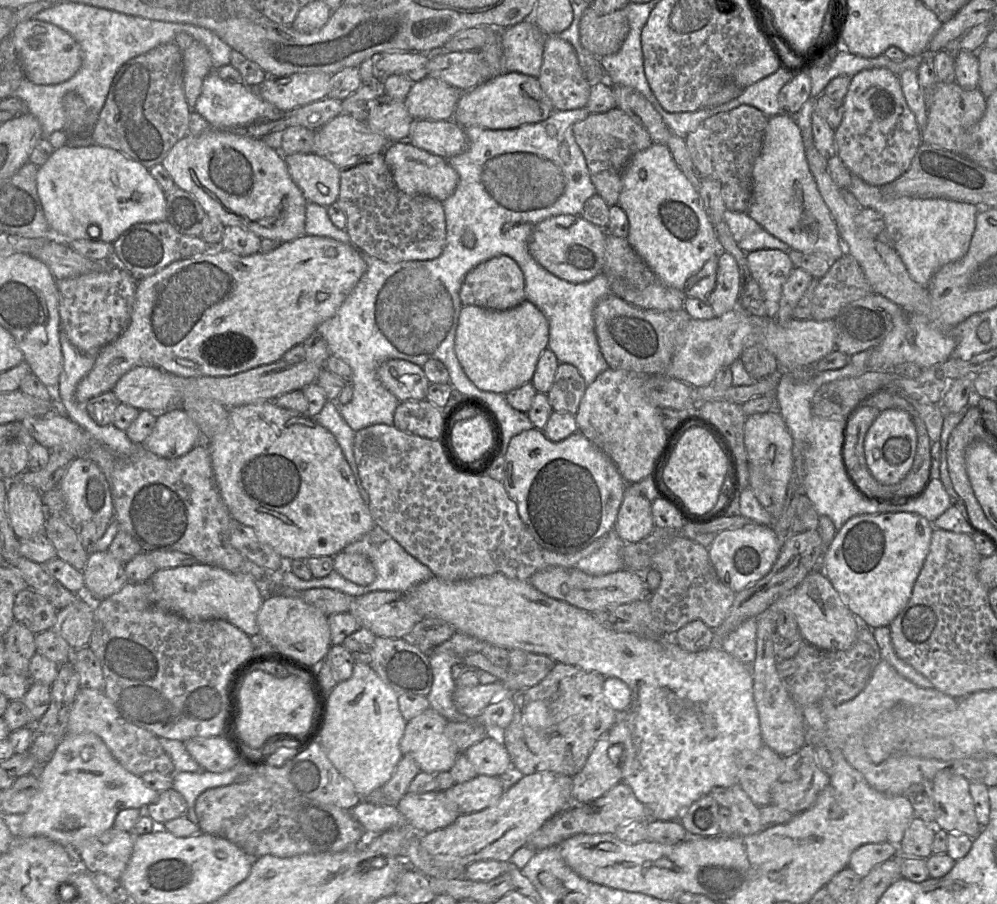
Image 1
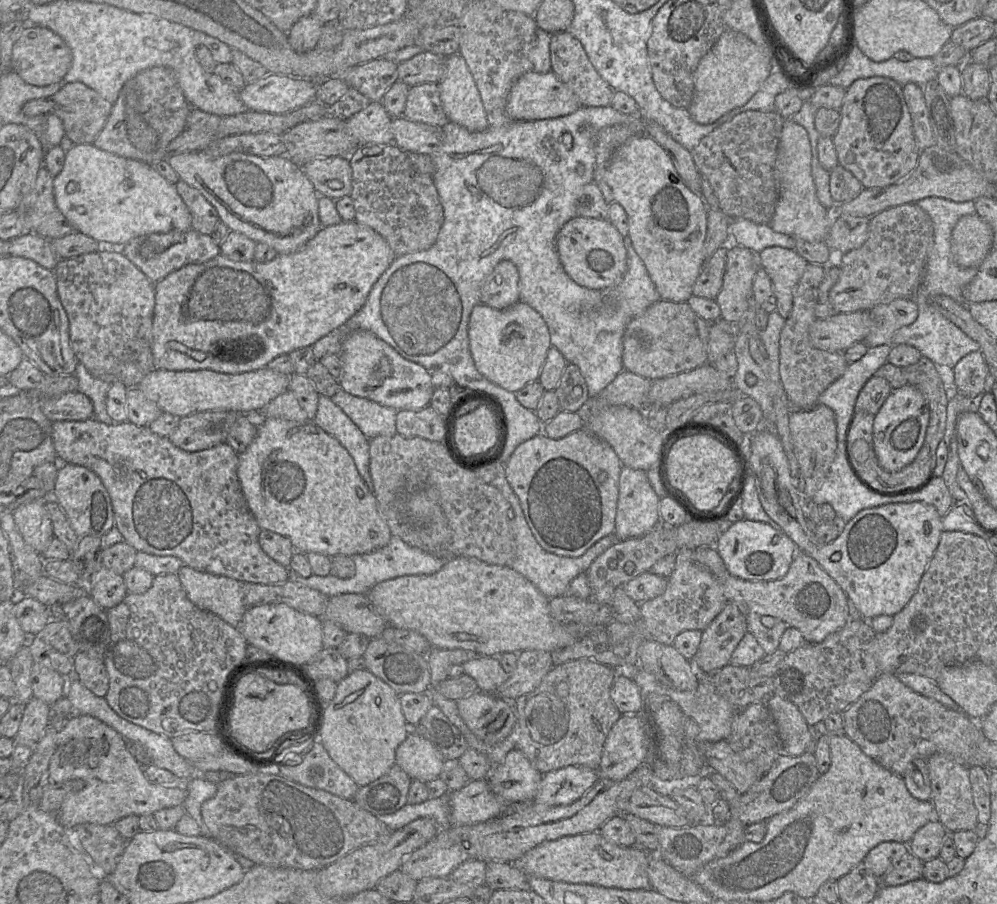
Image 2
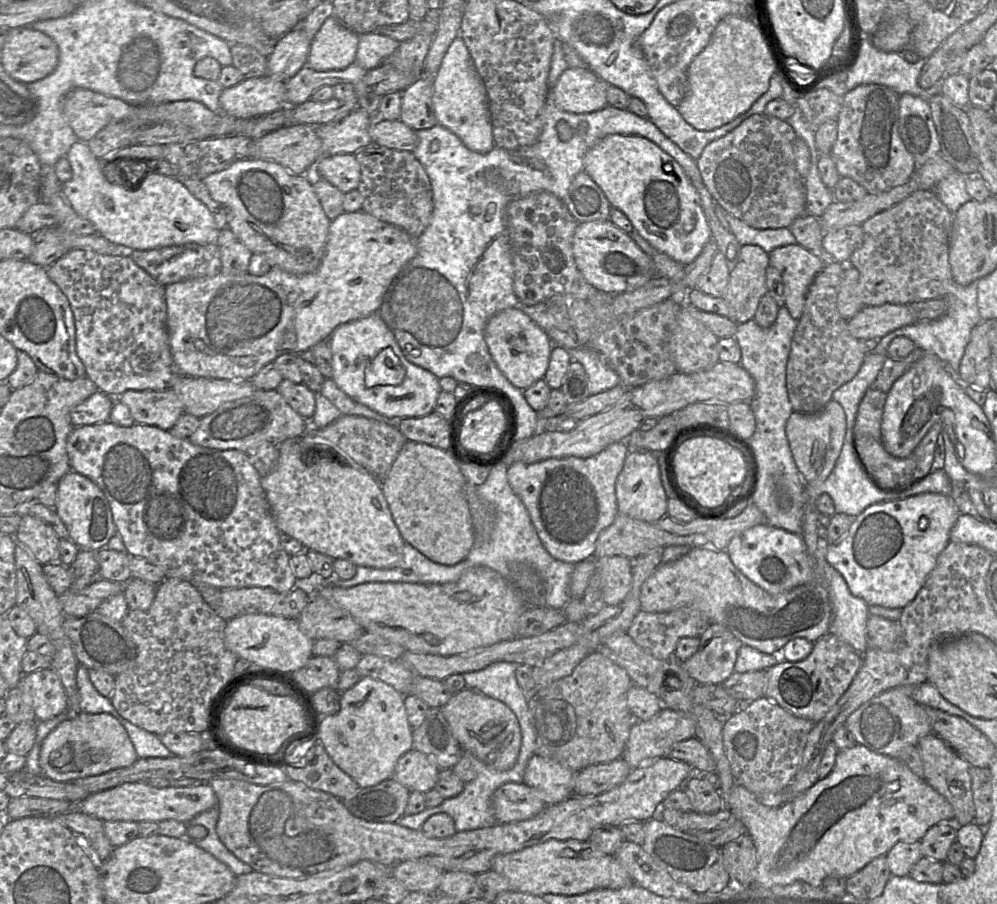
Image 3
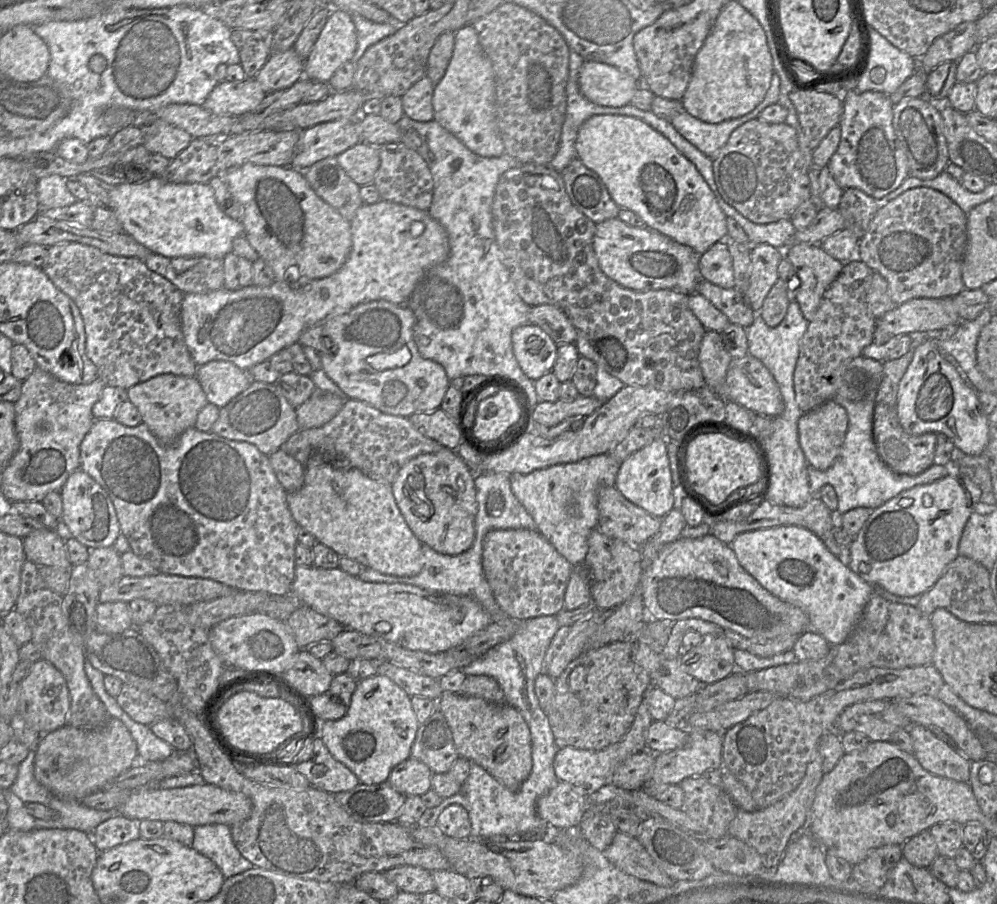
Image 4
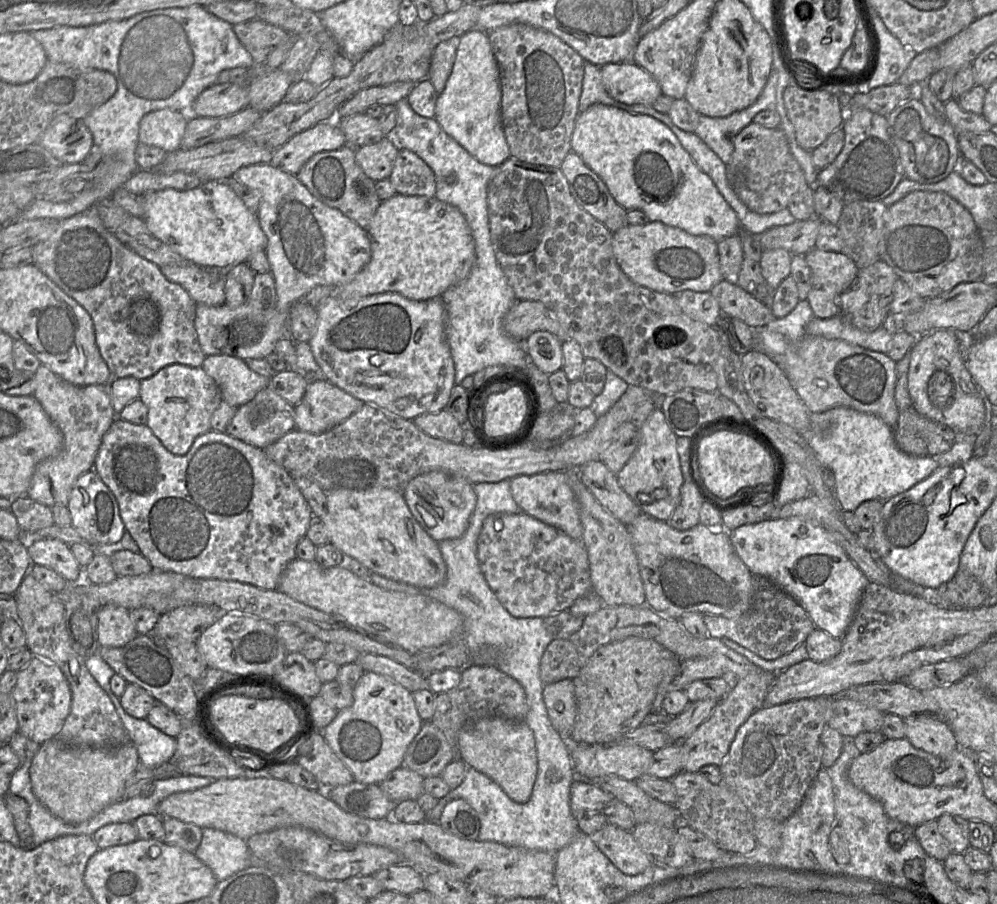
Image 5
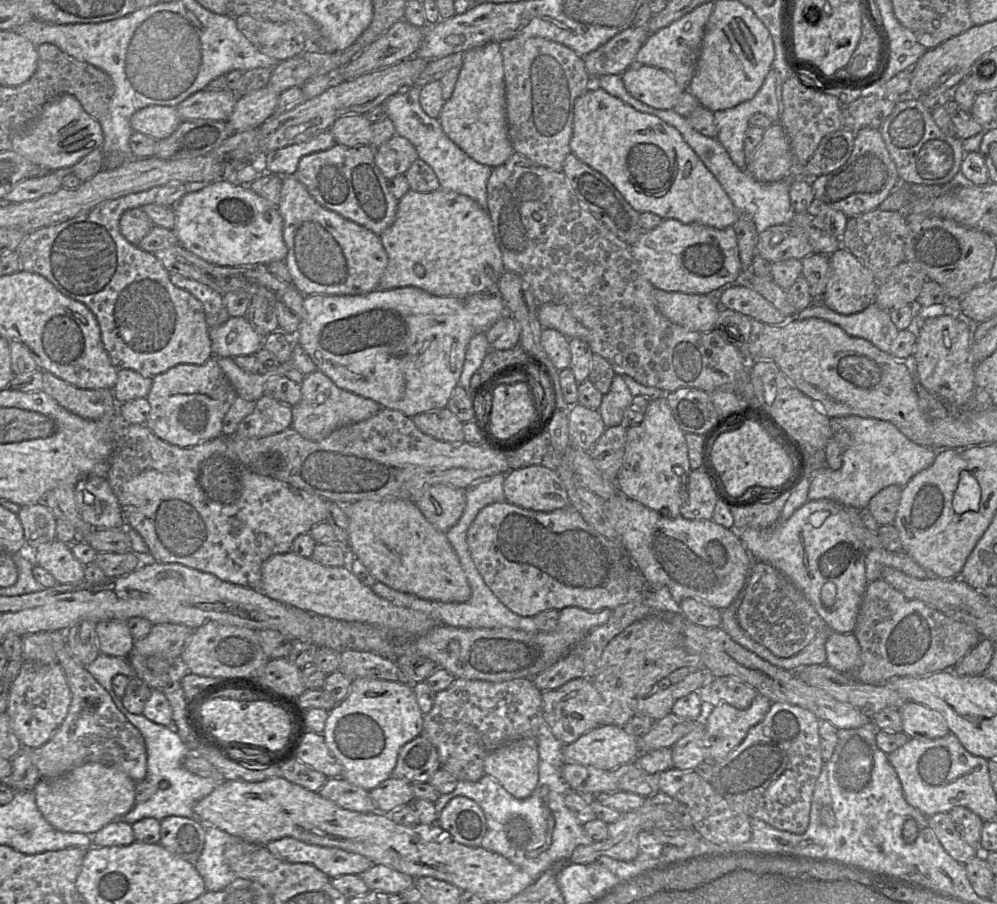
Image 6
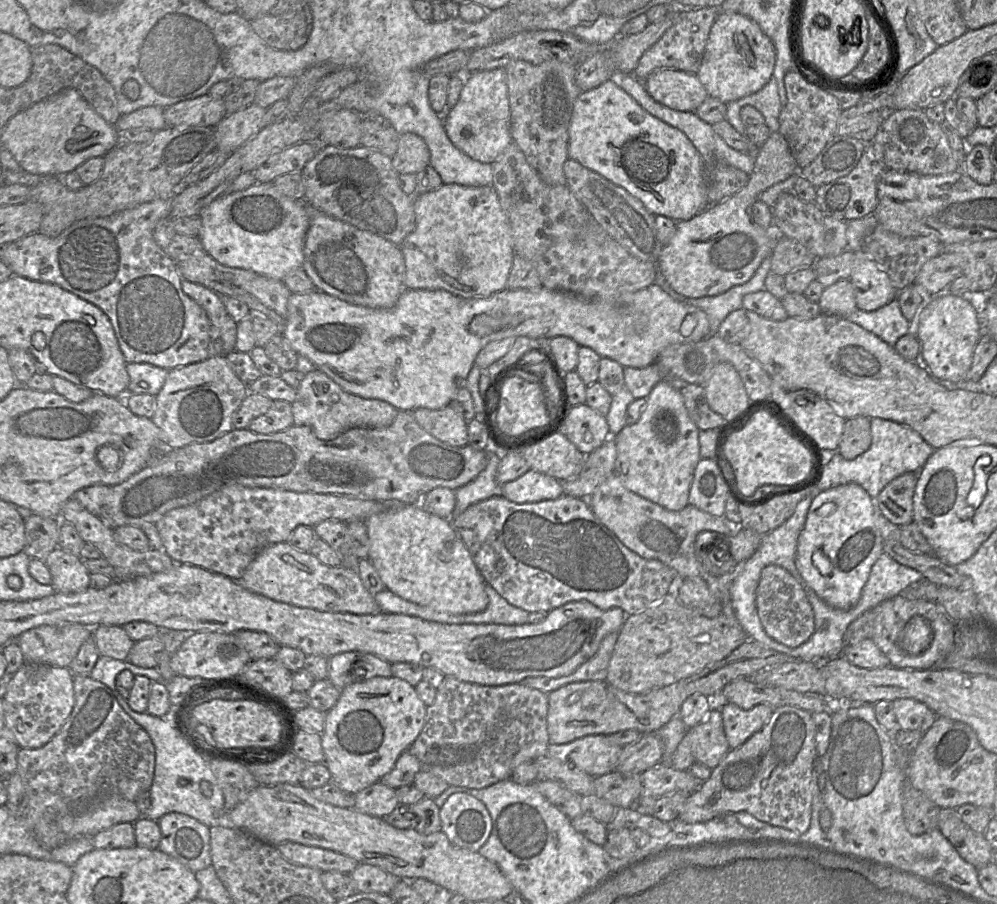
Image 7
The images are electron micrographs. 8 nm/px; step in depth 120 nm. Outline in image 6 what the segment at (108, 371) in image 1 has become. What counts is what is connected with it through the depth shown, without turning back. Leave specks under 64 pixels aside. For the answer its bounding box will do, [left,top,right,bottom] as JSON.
[209,188,505,358]

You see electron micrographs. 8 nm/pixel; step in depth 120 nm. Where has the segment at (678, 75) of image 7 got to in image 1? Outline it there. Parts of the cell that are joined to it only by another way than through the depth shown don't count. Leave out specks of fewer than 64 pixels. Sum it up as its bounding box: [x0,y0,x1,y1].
[453,72,556,130]

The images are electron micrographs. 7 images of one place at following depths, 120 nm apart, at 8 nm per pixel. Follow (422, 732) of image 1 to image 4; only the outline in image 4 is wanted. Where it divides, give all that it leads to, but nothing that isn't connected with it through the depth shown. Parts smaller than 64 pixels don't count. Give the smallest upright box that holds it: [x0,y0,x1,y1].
[387,756,432,796]

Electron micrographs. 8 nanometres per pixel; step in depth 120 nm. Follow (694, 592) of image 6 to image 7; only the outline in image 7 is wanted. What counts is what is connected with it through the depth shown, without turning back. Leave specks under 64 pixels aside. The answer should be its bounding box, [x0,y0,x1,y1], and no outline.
[587,473,745,618]

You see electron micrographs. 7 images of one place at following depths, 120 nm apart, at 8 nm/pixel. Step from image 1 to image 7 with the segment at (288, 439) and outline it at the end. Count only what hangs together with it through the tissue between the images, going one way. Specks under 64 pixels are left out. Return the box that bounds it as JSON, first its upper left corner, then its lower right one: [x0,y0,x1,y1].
[364,503,488,614]

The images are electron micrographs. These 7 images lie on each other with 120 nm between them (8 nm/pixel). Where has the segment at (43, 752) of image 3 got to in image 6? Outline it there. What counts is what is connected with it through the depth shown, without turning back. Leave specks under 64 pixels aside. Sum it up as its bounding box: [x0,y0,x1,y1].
[33,762,136,833]

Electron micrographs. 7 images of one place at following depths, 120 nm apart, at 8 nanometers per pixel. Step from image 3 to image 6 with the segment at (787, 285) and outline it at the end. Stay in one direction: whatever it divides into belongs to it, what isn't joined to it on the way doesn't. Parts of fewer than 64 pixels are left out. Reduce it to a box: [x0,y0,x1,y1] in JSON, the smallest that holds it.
[822,247,878,315]

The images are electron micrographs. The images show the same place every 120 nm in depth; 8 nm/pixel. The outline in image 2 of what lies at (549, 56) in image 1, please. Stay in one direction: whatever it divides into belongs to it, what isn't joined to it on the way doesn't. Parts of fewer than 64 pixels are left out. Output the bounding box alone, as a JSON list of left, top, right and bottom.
[549,31,615,107]

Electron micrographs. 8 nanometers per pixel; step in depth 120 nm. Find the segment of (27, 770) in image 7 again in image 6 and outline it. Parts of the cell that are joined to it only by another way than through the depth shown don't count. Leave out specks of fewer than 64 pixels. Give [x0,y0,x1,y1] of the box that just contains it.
[29,639,147,782]

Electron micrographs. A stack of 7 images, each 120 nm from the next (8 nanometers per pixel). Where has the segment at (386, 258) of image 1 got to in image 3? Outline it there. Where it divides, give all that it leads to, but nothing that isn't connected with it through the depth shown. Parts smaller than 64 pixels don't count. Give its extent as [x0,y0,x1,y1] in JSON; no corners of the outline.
[354,144,433,239]

